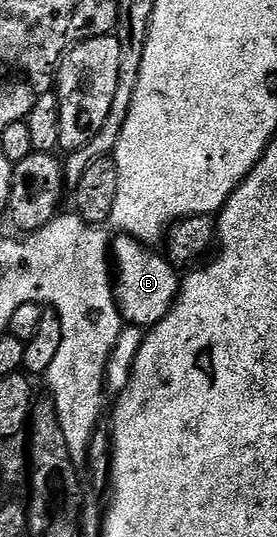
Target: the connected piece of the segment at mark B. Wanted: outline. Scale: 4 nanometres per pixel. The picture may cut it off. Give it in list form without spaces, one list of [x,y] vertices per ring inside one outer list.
[[[127,233],[113,238],[112,255],[118,261],[114,290],[117,307],[125,324],[139,329],[156,326],[168,315],[169,309],[179,295],[180,275],[177,268],[165,256],[154,255],[145,244]]]

